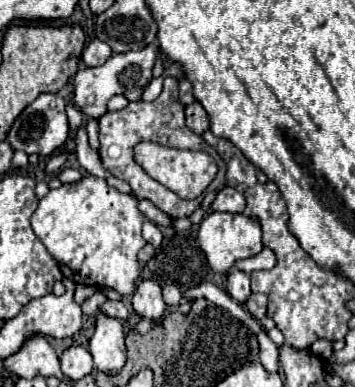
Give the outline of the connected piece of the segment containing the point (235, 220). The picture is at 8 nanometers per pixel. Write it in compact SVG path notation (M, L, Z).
M211 212L203 218L199 226L199 246L207 256L209 266L223 274L233 268L233 264L241 258L249 258L261 252L261 226L257 218L245 214L229 214L229 212Z

